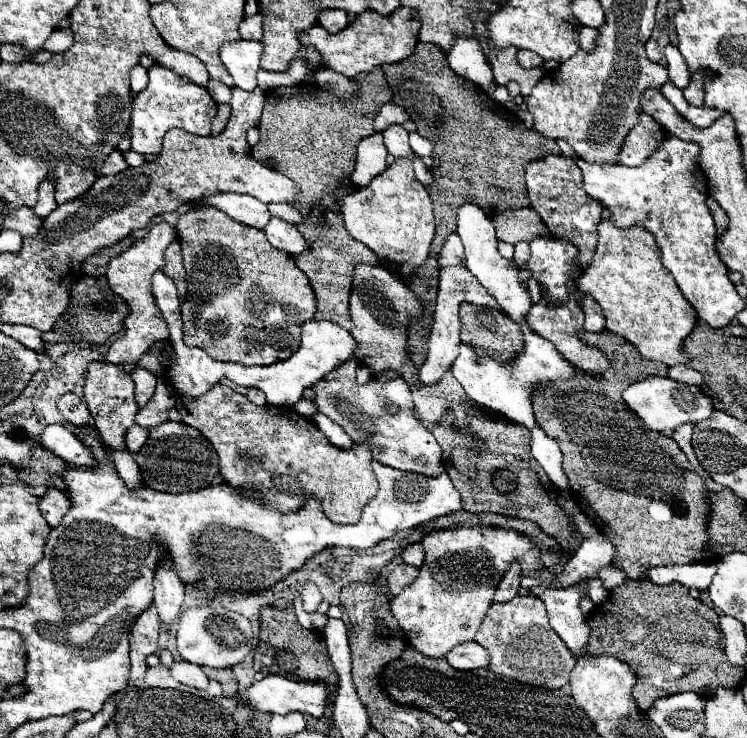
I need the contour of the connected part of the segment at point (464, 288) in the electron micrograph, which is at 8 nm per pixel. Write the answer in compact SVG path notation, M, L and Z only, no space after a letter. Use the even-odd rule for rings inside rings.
M464 265L440 269L434 323L432 323L430 341L428 341L428 357L420 365L420 371L418 371L420 385L434 385L434 383L438 383L442 379L442 375L446 373L446 369L456 359L458 345L460 345L460 335L458 335L458 307L460 307L462 301L468 301L468 303L474 303L474 305L482 305L482 307L500 309L496 305L496 301L492 299L492 295L488 295L488 291L484 291L484 287L480 287L480 283L474 279L472 273L468 273L468 269Z

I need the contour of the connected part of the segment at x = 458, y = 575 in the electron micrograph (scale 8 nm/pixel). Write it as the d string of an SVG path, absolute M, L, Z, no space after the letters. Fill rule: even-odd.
M460 527L456 531L432 531L422 539L422 545L426 551L426 559L424 559L424 565L420 567L420 575L412 585L408 585L398 597L390 601L390 609L392 609L392 615L398 619L400 627L406 633L412 633L410 637L412 647L418 649L426 657L446 657L446 653L452 647L474 639L488 607L494 603L496 585L500 583L502 575L506 573L512 561L516 559L520 561L522 575L538 577L546 581L548 585L556 581L554 575L540 565L540 551L536 549L536 545L528 537L518 535L516 531L506 531L500 527L478 527L478 529Z

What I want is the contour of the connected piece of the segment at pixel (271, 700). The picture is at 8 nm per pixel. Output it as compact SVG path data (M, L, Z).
M268 675L260 681L256 681L252 687L248 687L246 691L246 703L258 711L266 711L266 713L278 713L278 715L286 715L290 711L300 711L300 713L308 713L314 719L322 719L326 713L326 703L328 703L328 685L322 681L290 681L286 677L280 675Z

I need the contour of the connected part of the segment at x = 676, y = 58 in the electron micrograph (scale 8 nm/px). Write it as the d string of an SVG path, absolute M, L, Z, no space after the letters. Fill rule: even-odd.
M672 43L666 45L664 49L664 55L666 55L666 63L668 63L668 75L670 75L670 81L678 87L678 89L684 89L690 81L690 71L684 63L684 57L680 55L678 47L674 47Z

